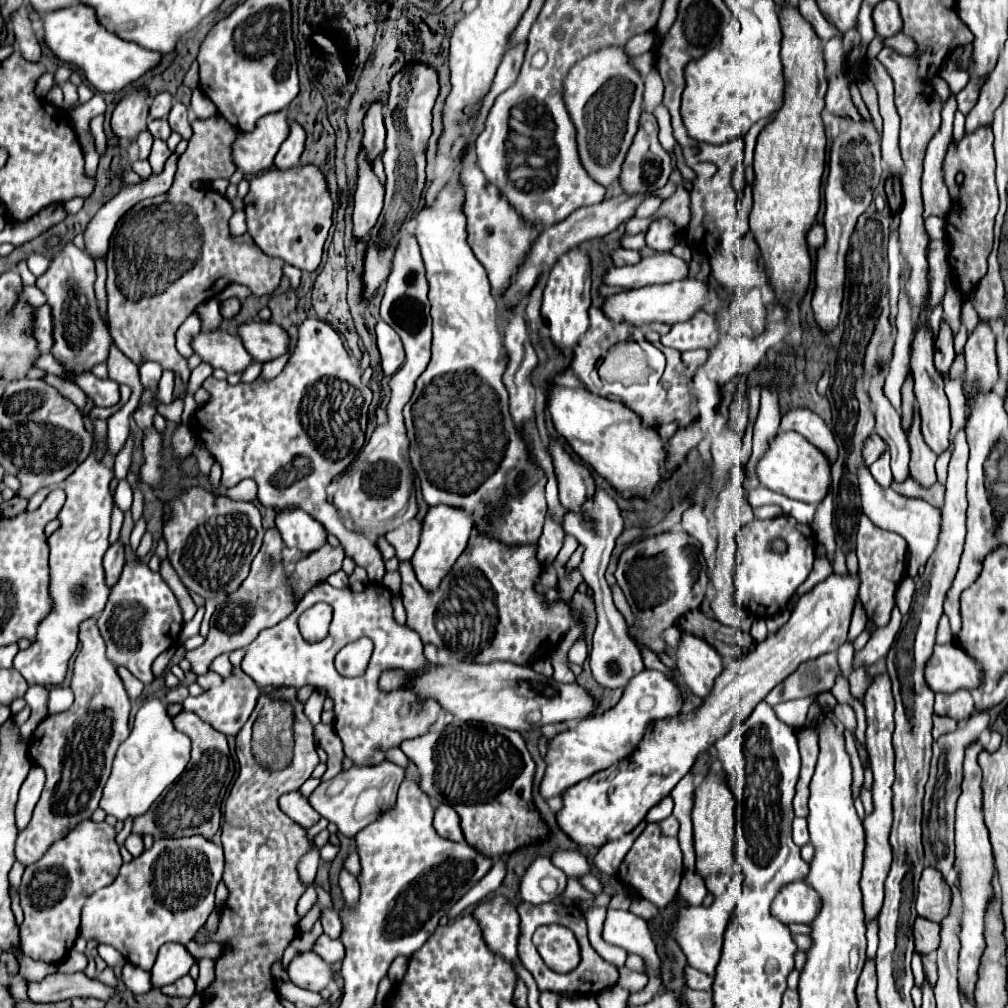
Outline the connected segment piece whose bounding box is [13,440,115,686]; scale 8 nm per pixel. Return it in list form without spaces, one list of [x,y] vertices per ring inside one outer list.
[[[107,440],[103,442],[103,458],[97,460],[97,442],[93,442],[91,456],[79,464],[79,468],[67,476],[65,494],[67,500],[59,512],[59,530],[49,536],[49,598],[51,612],[39,622],[37,638],[27,648],[15,656],[13,668],[21,672],[27,684],[43,684],[43,686],[59,686],[65,680],[69,658],[77,648],[79,624],[87,618],[97,616],[107,602],[109,588],[103,584],[103,556],[109,548],[109,530],[111,530],[111,512],[113,512],[113,496],[111,496],[111,480],[115,478],[115,454],[109,452]]]

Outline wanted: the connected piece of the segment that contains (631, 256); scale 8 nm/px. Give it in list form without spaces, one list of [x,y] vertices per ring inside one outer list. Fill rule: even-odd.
[[[619,248],[619,250],[615,250],[615,254],[613,254],[615,266],[631,266],[631,264],[637,264],[639,258],[641,258],[639,252],[635,252],[635,250],[625,250],[625,248]]]

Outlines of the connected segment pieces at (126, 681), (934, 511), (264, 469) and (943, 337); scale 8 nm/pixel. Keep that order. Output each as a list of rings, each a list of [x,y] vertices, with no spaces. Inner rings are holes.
[[[117,668],[117,672],[119,672],[119,676],[121,676],[121,680],[123,680],[123,686],[127,688],[127,696],[129,696],[129,700],[135,700],[141,692],[143,692],[143,682],[141,680],[137,680],[127,668]]]
[[[859,468],[859,490],[861,490],[861,500],[863,500],[863,512],[869,516],[869,520],[875,526],[897,532],[899,536],[903,536],[907,540],[907,548],[909,548],[907,572],[911,576],[917,576],[917,570],[923,564],[927,564],[931,552],[935,550],[935,542],[939,542],[941,508],[935,508],[919,498],[907,498],[901,494],[895,494],[893,488],[881,488],[873,480],[873,476],[867,468]]]
[[[305,320],[299,328],[299,342],[283,372],[271,380],[253,384],[235,384],[231,386],[227,380],[215,380],[213,376],[203,382],[203,388],[211,392],[211,400],[195,412],[193,422],[197,438],[209,448],[213,458],[221,462],[223,476],[221,484],[231,488],[245,478],[253,478],[259,486],[259,502],[263,506],[283,510],[287,506],[299,506],[309,512],[323,528],[339,538],[345,546],[347,556],[351,556],[357,566],[363,566],[373,582],[381,582],[385,574],[383,558],[375,548],[375,542],[365,538],[361,532],[341,526],[341,518],[333,504],[327,502],[325,488],[331,480],[347,470],[347,466],[355,460],[365,444],[365,428],[367,428],[367,410],[371,404],[371,390],[361,382],[357,362],[347,354],[339,334],[323,320]],[[301,462],[309,462],[309,466],[299,468]]]
[[[941,320],[941,326],[939,326],[939,336],[937,336],[937,342],[935,342],[935,366],[937,370],[943,374],[943,378],[947,378],[947,372],[949,372],[949,366],[955,358],[955,350],[953,350],[953,330],[949,328],[949,324],[945,320]]]

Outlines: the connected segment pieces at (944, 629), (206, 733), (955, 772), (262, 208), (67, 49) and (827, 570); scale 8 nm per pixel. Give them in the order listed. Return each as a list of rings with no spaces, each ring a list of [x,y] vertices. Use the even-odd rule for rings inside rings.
[[[943,614],[939,620],[937,634],[936,634],[936,644],[946,644],[952,642],[953,635],[950,628],[950,623],[948,617]]]
[[[181,712],[173,718],[173,724],[177,730],[191,738],[191,760],[185,772],[175,780],[175,784],[171,784],[171,788],[167,788],[167,792],[163,792],[163,796],[159,796],[159,800],[143,816],[133,820],[131,834],[149,834],[153,838],[183,838],[201,834],[209,840],[219,830],[221,802],[225,796],[223,790],[231,786],[235,762],[231,758],[225,734],[211,728],[199,716],[191,712]]]
[[[975,712],[967,722],[959,724],[959,730],[953,734],[945,734],[933,742],[933,760],[931,760],[931,774],[925,786],[925,800],[923,800],[923,846],[925,846],[925,860],[927,866],[937,868],[943,876],[949,876],[953,870],[955,860],[955,844],[953,844],[953,822],[955,822],[955,804],[959,798],[959,784],[963,782],[963,752],[967,744],[975,744],[979,734],[989,728],[991,718],[989,712]]]
[[[299,166],[285,172],[275,172],[275,168],[253,176],[251,178],[249,194],[245,196],[245,214],[247,214],[247,226],[249,234],[255,240],[255,244],[269,256],[277,256],[283,262],[297,266],[299,270],[315,270],[321,262],[323,244],[327,238],[327,232],[331,228],[331,216],[333,216],[333,200],[329,198],[329,190],[325,184],[325,176],[315,166]]]
[[[79,2],[43,16],[43,22],[45,22],[45,42],[51,48],[51,52],[59,60],[77,66],[87,76],[87,82],[99,92],[119,92],[127,88],[129,84],[145,76],[149,70],[159,66],[163,58],[163,54],[159,52],[141,48],[135,42],[115,36],[113,32],[103,28],[103,24],[99,24],[99,18],[95,16],[93,8],[87,8],[85,4]]]
[[[817,556],[815,558],[815,566],[813,566],[813,570],[811,570],[811,574],[807,576],[807,580],[797,588],[797,592],[799,594],[805,594],[805,592],[809,592],[815,584],[819,584],[819,582],[823,582],[829,574],[833,572],[833,568],[831,568],[831,564],[829,564],[829,560],[825,558],[825,556]]]

